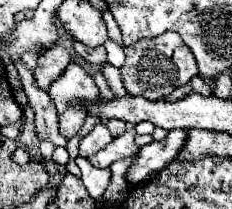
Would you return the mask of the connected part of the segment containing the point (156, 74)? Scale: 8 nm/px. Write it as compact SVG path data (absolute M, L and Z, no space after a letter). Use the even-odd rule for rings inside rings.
M166 32L156 38L140 40L132 46L126 46L124 52L126 52L126 62L120 68L120 72L122 72L124 86L126 86L128 94L132 94L132 96L160 100L160 98L168 96L174 88L190 82L190 78L198 74L194 54L190 52L190 48L182 42L180 34L176 34L176 32Z

